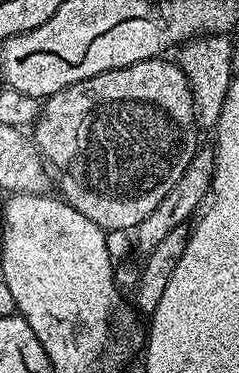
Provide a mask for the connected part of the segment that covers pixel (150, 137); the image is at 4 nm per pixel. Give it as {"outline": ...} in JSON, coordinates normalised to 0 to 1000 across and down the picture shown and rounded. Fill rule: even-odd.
{"outline":[[[690,153],[649,158],[603,158],[565,174],[531,174],[515,185],[464,185],[448,196],[414,196],[397,206],[364,206],[347,217],[314,217],[289,233],[268,233],[238,255],[209,255],[201,265],[172,276],[172,303],[155,311],[151,330],[130,340],[130,370],[155,391],[155,413],[197,440],[201,456],[230,472],[230,501],[243,501],[251,531],[276,544],[293,544],[347,582],[397,592],[435,622],[473,617],[523,617],[552,622],[586,598],[715,517],[732,501],[732,485],[766,475],[782,442],[808,426],[812,410],[833,402],[824,383],[833,343],[816,327],[816,300],[808,295],[808,252],[791,236],[782,206],[762,196],[736,166],[690,161]]]}

